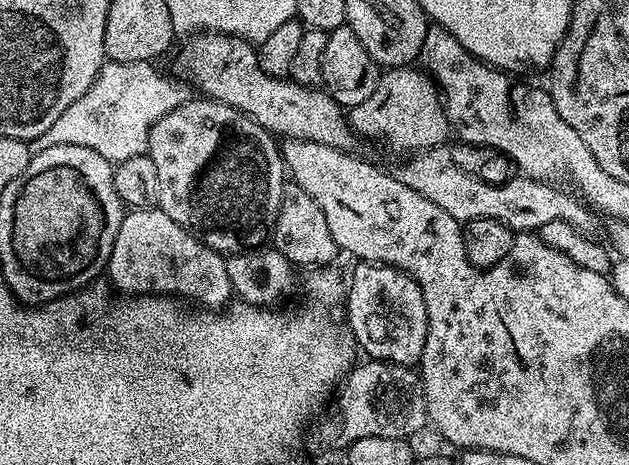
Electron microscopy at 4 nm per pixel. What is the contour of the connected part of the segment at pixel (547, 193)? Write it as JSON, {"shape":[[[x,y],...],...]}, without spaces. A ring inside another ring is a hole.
{"shape":[[[444,146],[429,148],[427,152],[413,155],[409,159],[412,161],[395,169],[394,175],[403,184],[410,186],[410,190],[418,190],[422,198],[430,198],[434,206],[442,206],[442,210],[446,210],[450,218],[461,222],[494,218],[517,234],[535,233],[546,226],[546,222],[555,220],[570,222],[570,226],[590,237],[595,237],[599,228],[601,231],[602,224],[596,221],[597,215],[571,191],[563,192],[560,189],[563,187],[555,183],[532,180],[523,174],[516,174],[513,180],[508,180],[505,184],[487,184],[486,181],[471,176],[462,165],[455,164],[446,149]]]}

